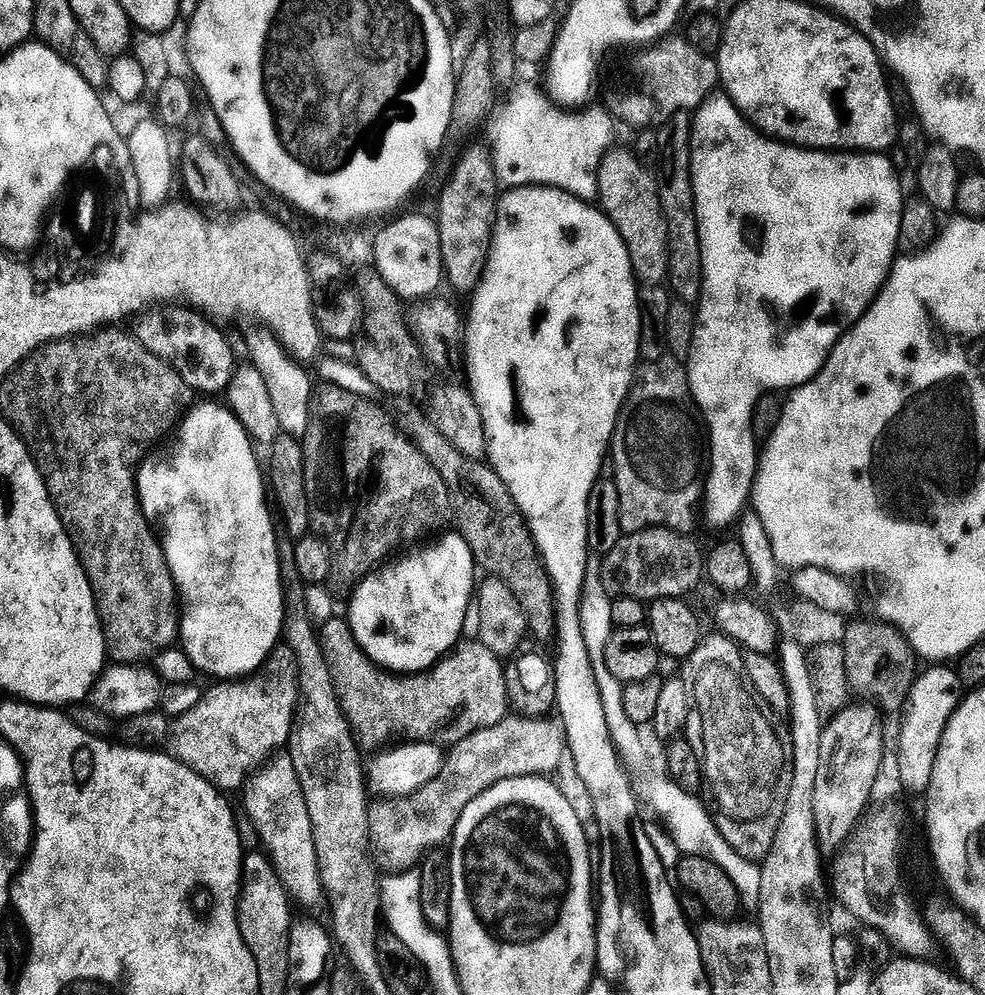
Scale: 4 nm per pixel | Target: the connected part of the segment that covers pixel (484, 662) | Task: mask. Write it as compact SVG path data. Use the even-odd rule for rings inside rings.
M333 618L321 623L318 635L332 679L332 688L336 691L336 696L342 696L340 709L344 714L350 714L348 727L358 728L358 733L362 732L362 738L368 736L376 742L380 740L380 732L384 732L384 738L397 738L396 732L390 734L392 728L426 732L432 728L432 724L446 718L450 712L454 716L454 708L460 704L466 704L467 736L474 734L479 728L494 726L509 715L506 668L500 665L503 664L501 657L493 654L482 643L461 642L428 671L397 674L375 664L364 653L347 619Z

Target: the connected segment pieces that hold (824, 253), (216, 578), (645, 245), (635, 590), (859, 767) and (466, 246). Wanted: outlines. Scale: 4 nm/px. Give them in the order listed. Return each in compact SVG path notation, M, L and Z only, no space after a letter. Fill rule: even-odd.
M713 94L695 109L692 116L692 185L696 195L704 281L700 287L698 319L692 349L686 357L686 367L688 382L692 385L692 397L696 399L696 405L700 408L700 415L706 425L706 436L710 441L710 471L704 486L702 516L703 519L704 516L708 519L712 528L735 525L743 508L749 505L758 467L758 444L756 448L756 440L752 437L752 415L756 412L756 403L759 402L760 395L763 392L772 392L775 388L799 388L800 385L814 379L828 361L828 353L835 344L852 325L864 317L891 273L898 256L906 195L904 196L903 190L900 189L900 180L886 157L884 154L865 154L859 150L809 150L769 138L749 123L736 109L735 102L726 94Z
M197 403L180 421L174 432L176 441L169 448L161 447L145 456L136 474L136 491L140 493L140 507L144 509L145 518L149 524L158 529L158 539L164 547L164 557L176 583L178 600L182 605L178 640L184 652L201 673L209 672L212 676L220 676L216 678L244 678L250 674L247 672L260 665L271 654L272 647L276 643L279 645L282 640L286 603L284 604L284 592L280 589L280 564L276 558L276 546L272 542L272 520L264 506L266 482L261 463L259 466L255 454L252 453L252 448L254 449L252 437L240 424L239 417L232 410L224 406L219 408L216 404L199 404Z
M619 146L604 155L598 173L598 204L618 230L632 259L632 270L641 281L664 280L668 275L668 230L660 206L657 177L644 169L632 152Z
M650 528L640 532L627 533L618 544L603 555L600 571L603 583L616 581L617 590L624 596L642 604L653 600L681 599L687 597L706 572L703 551L699 550L693 537L668 528Z
M850 702L845 705L824 727L821 749L819 750L818 776L812 791L817 844L821 851L834 852L847 843L856 825L867 809L870 792L880 774L884 758L884 734L882 732L881 709L877 703Z
M476 148L456 164L444 193L440 196L440 253L444 256L444 270L450 277L470 276L486 256L491 239L491 222L498 202L496 170L487 151Z

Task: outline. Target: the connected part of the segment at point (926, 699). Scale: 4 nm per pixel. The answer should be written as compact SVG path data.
M944 664L930 666L925 673L924 671L917 675L915 683L909 692L909 702L906 706L906 711L903 713L904 720L900 730L900 740L898 742L898 776L903 788L912 793L925 795L929 786L932 784L934 762L937 758L937 750L940 749L941 738L944 736L944 730L949 719L958 709L960 701L964 696L964 687L960 682L960 675L955 669L948 669Z

